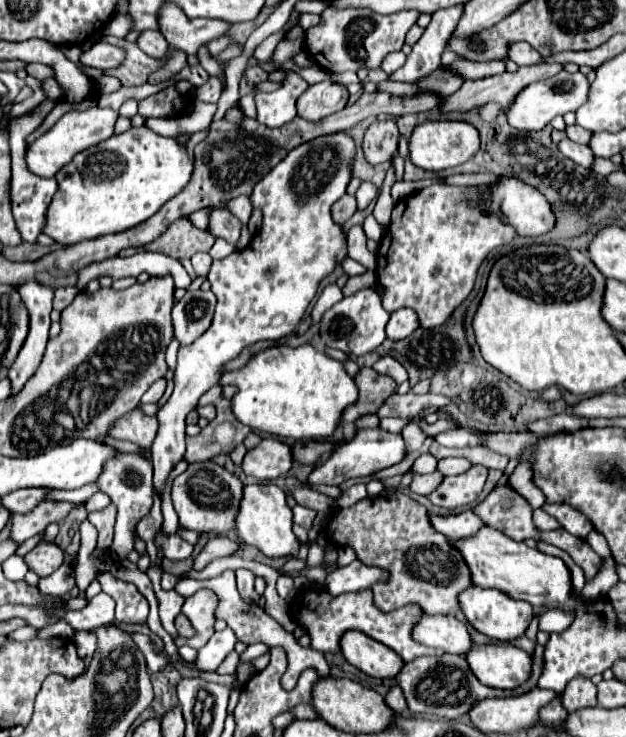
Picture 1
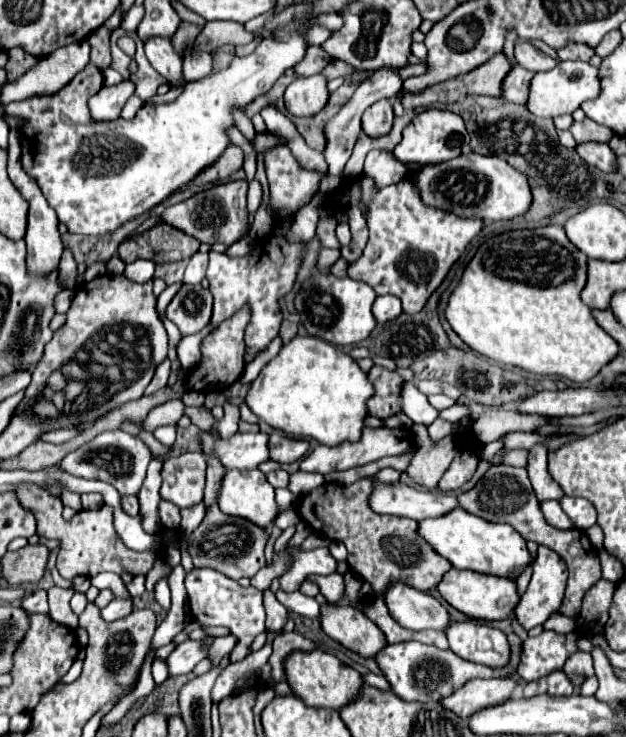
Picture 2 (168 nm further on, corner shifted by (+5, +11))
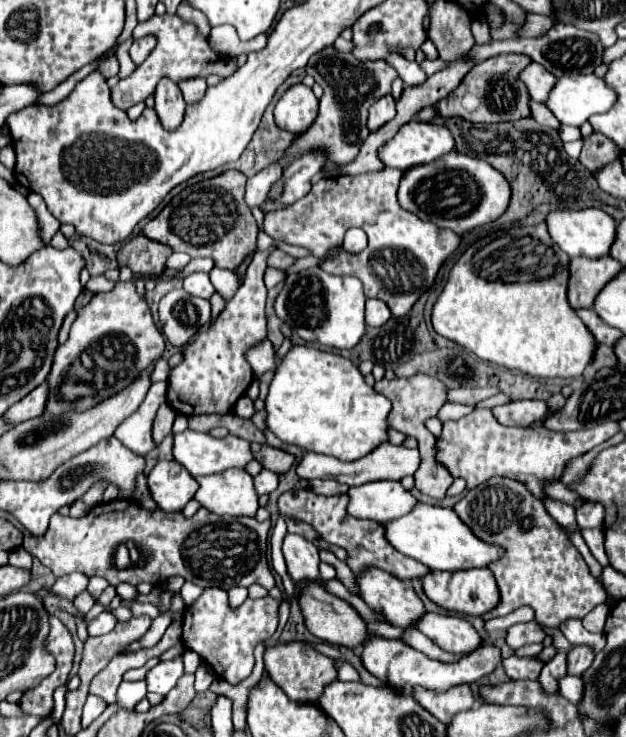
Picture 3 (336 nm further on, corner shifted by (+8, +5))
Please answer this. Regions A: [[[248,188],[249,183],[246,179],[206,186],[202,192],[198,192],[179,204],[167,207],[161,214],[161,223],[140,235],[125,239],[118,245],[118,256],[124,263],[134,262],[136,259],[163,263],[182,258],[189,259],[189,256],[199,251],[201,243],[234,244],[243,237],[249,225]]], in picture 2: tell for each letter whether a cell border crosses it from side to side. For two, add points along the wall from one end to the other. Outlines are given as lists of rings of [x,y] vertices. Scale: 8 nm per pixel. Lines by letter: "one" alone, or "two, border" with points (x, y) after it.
A: two, border (161, 221), (166, 221), (186, 234), (192, 235), (200, 243)

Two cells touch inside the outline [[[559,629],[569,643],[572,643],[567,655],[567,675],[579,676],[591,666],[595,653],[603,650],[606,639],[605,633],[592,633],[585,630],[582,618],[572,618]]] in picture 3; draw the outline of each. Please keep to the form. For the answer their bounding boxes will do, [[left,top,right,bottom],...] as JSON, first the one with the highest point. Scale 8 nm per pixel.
[[559,618,605,653],[567,645,595,676]]

